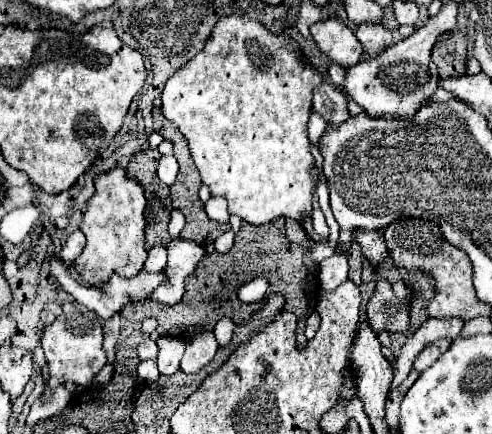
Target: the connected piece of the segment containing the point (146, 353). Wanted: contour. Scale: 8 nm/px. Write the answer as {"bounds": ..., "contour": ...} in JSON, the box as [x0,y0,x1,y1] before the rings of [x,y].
{"bounds":[138,338,158,360],"contour":[[[146,338],[146,340],[142,340],[142,342],[138,344],[138,356],[140,356],[140,360],[156,358],[156,354],[158,354],[158,346],[156,346],[154,340]]]}

